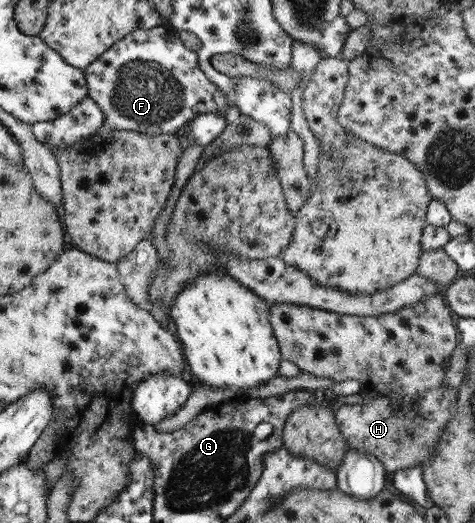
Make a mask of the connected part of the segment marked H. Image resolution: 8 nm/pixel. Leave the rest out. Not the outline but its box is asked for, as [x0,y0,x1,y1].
[267,294,459,476]

